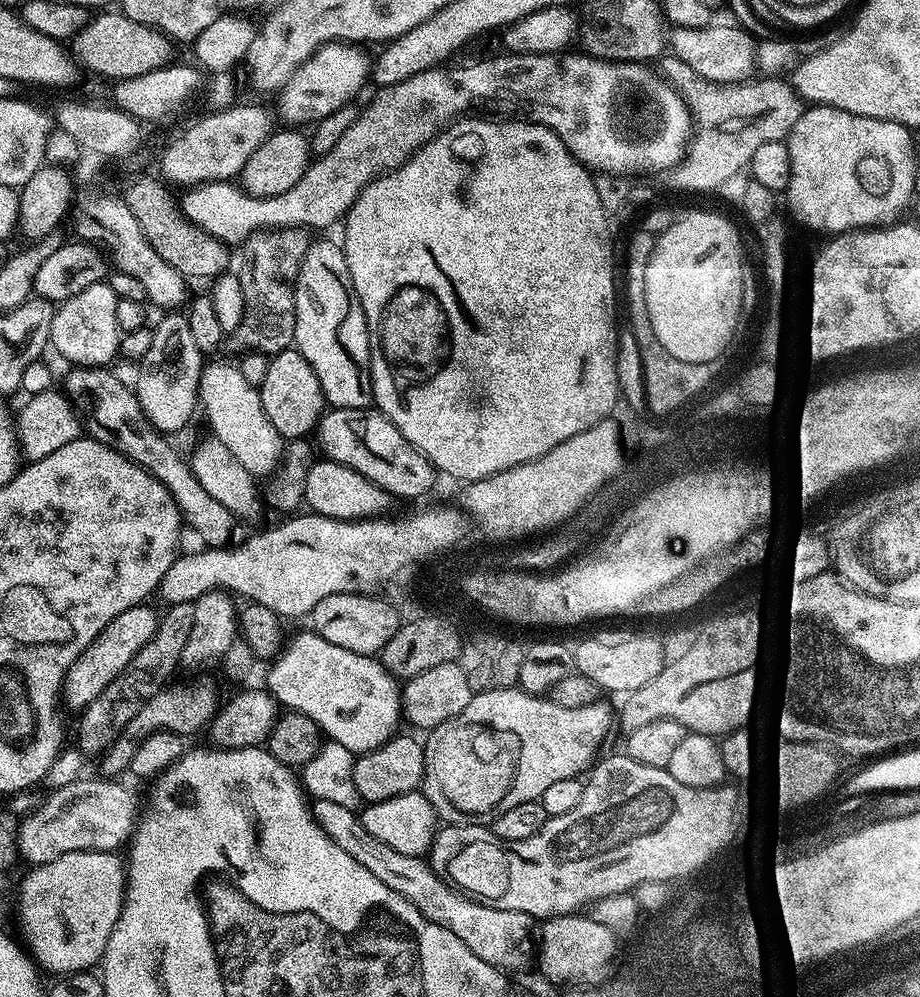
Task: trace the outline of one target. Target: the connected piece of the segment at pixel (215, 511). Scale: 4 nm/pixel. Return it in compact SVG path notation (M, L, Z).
M72 366L68 370L62 391L76 409L83 431L91 439L121 452L126 459L133 460L155 480L162 482L179 506L183 523L187 527L189 524L205 540L203 543L207 547L225 547L233 539L232 531L236 528L233 509L222 506L218 498L210 498L210 494L202 490L202 482L194 478L191 463L185 457L183 460L179 450L168 441L171 439L146 418L135 391L129 385L127 388L107 367Z

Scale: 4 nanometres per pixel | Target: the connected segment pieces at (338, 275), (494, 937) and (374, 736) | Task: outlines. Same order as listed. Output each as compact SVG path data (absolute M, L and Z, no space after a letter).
M313 239L302 258L302 266L296 275L296 338L294 347L310 362L318 382L322 386L325 401L334 408L366 408L373 403L372 395L372 345L370 322L364 317L350 270L346 266L344 249L332 240Z
M316 800L310 808L312 818L317 826L342 846L354 862L362 862L378 882L390 886L402 898L406 898L430 922L450 930L482 962L501 970L507 964L516 964L528 952L528 927L534 924L533 917L514 910L498 910L455 888L435 872L427 859L398 854L386 842L378 842L374 834L364 829L359 815L346 806L337 806L334 802Z
M311 630L298 633L289 642L288 649L286 648L287 644L275 657L277 660L273 662L272 669L268 672L268 684L266 683L267 691L276 697L277 705L300 712L306 718L310 718L320 727L325 737L339 741L353 754L369 752L394 735L397 731L396 723L401 723L402 720L401 689L397 681L385 672L383 665L377 659L350 650L342 650L342 646L334 646L326 642L326 638L322 638Z

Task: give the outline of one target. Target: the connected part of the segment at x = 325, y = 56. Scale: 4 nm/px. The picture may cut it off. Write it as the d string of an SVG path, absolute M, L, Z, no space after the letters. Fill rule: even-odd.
M345 44L324 45L305 64L296 68L296 73L286 81L279 93L288 120L312 120L319 122L342 105L349 103L356 90L370 74L369 57L363 56L357 47Z

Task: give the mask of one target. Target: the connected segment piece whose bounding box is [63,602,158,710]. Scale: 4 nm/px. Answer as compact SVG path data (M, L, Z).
M141 602L130 610L122 610L122 614L111 620L106 630L102 630L97 640L68 668L63 691L72 692L72 704L76 710L83 710L93 702L94 698L98 698L102 690L110 686L127 669L127 664L155 635L158 627L158 612L147 608L148 606L147 603Z

